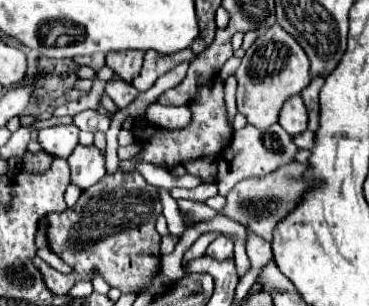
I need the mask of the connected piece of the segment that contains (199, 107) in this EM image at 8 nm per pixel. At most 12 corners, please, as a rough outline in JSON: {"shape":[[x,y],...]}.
{"shape":[[220,77],[202,85],[182,129],[134,121],[140,153],[120,161],[164,169],[214,157],[230,139]]}

